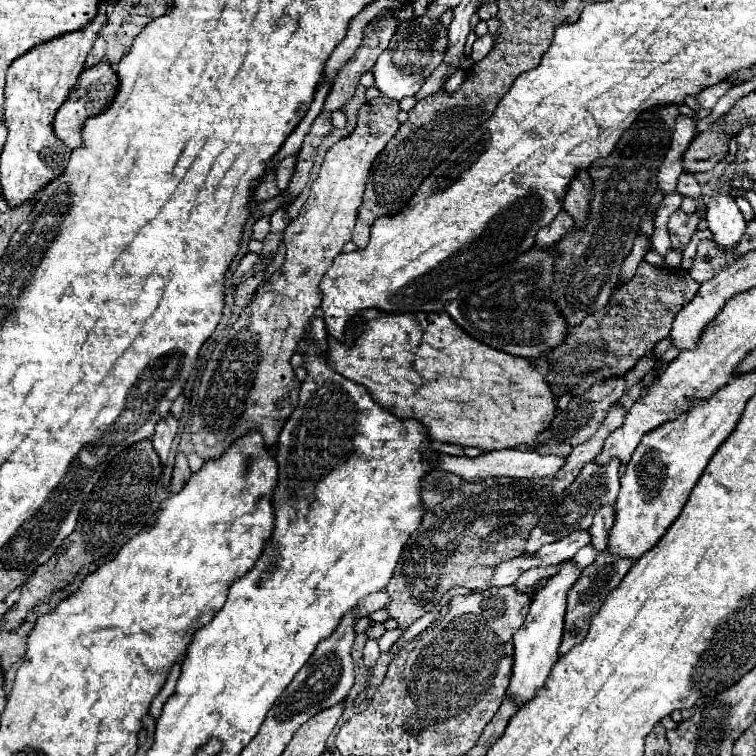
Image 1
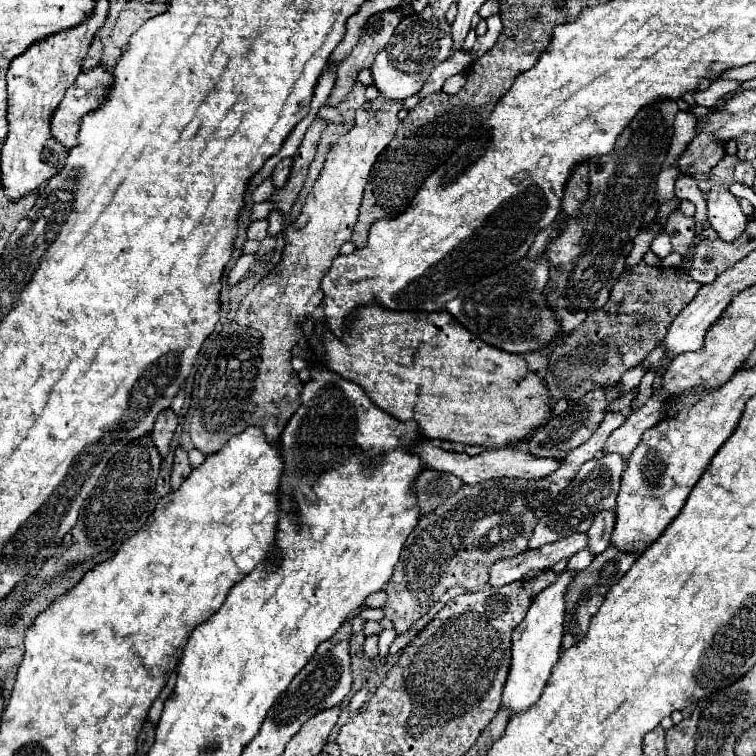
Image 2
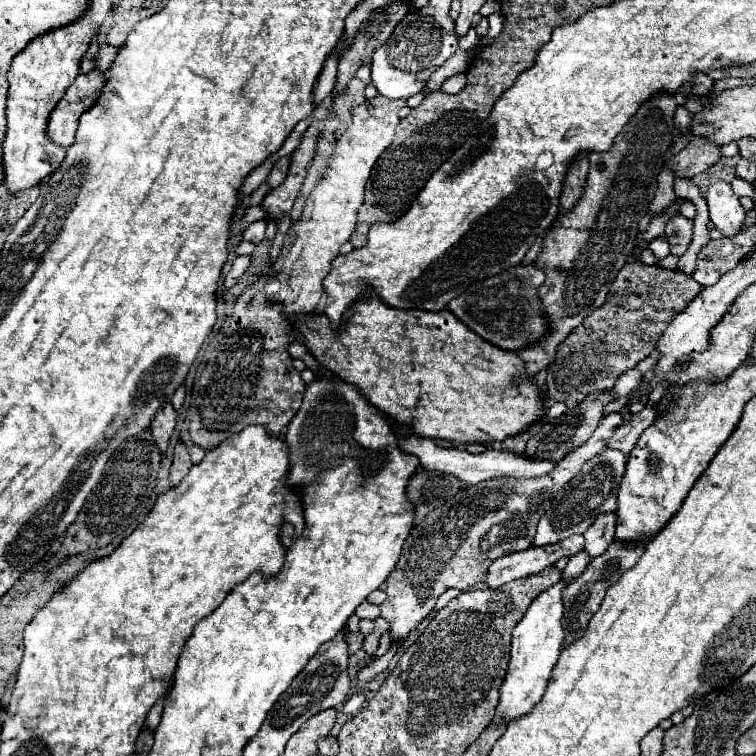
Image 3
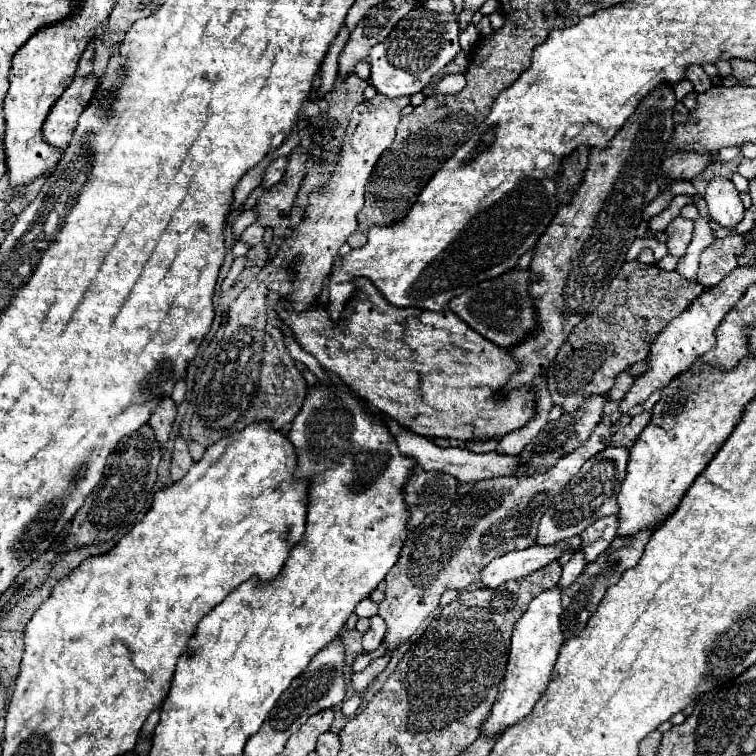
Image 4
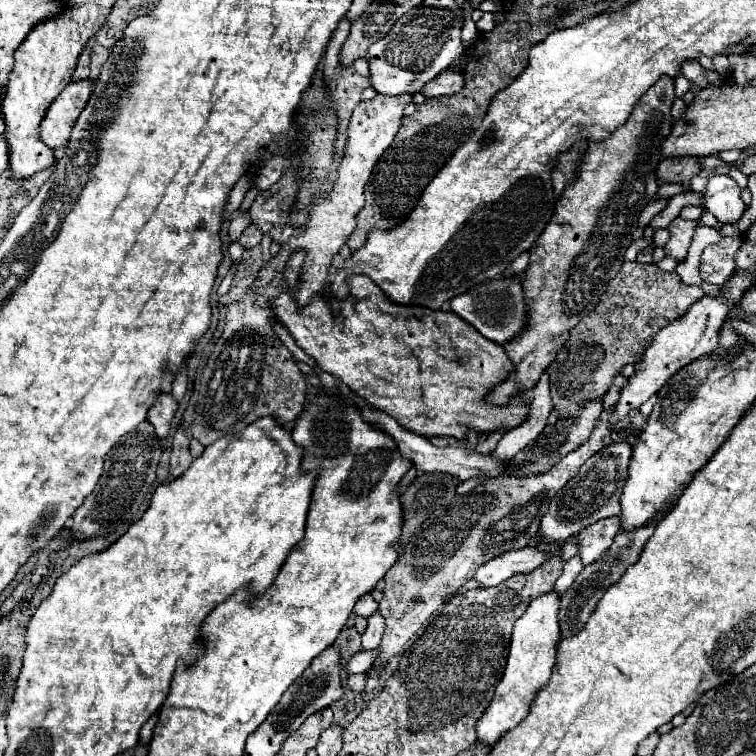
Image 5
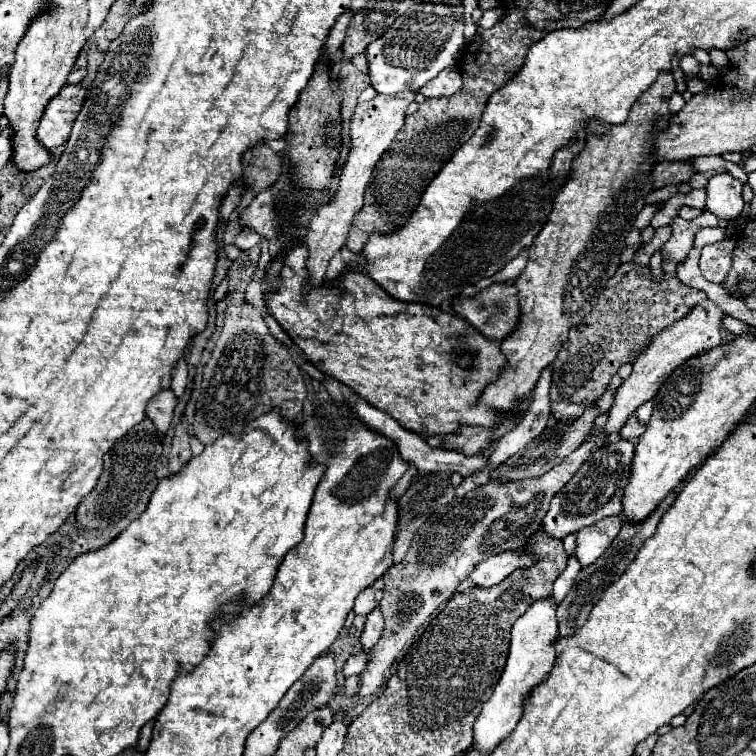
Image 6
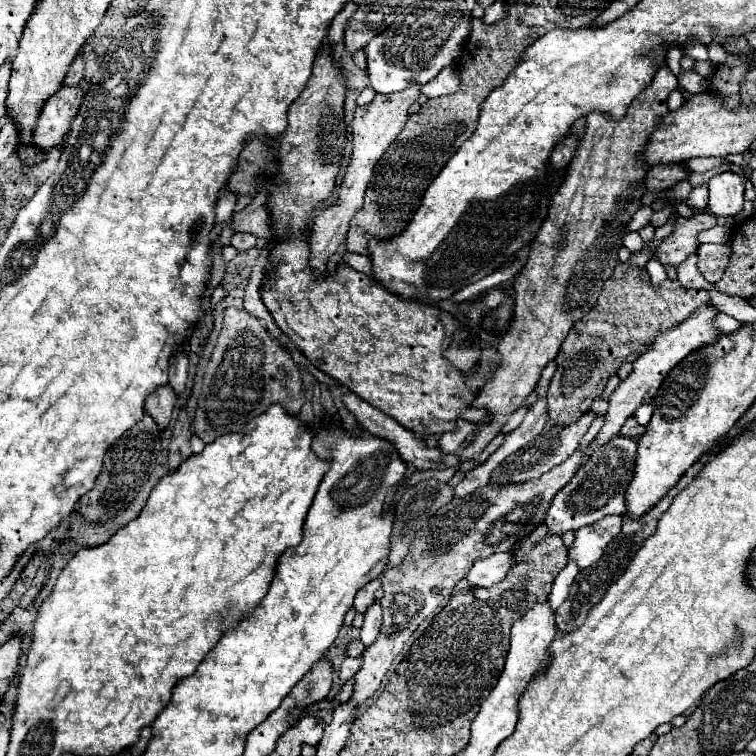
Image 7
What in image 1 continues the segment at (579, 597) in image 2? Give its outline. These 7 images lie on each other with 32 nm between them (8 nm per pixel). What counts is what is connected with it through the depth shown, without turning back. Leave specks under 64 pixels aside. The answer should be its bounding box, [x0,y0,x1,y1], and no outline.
[558,552,632,656]

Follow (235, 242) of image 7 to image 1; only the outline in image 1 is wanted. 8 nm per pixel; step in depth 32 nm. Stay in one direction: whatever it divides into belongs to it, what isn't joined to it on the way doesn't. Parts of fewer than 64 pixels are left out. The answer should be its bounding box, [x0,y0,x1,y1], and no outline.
[252,216,270,240]

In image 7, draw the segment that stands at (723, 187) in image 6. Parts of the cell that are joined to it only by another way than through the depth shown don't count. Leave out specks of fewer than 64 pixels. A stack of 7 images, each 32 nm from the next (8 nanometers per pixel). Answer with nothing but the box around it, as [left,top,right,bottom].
[708,172,744,216]

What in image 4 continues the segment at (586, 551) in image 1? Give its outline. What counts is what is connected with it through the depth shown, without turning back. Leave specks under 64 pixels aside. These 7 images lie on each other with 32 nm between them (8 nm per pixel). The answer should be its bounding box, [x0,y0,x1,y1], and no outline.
[558,552,586,588]

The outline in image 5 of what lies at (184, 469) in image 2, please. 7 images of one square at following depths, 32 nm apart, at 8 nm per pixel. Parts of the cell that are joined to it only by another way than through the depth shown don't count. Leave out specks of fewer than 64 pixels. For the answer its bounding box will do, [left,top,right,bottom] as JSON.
[170,428,192,478]

